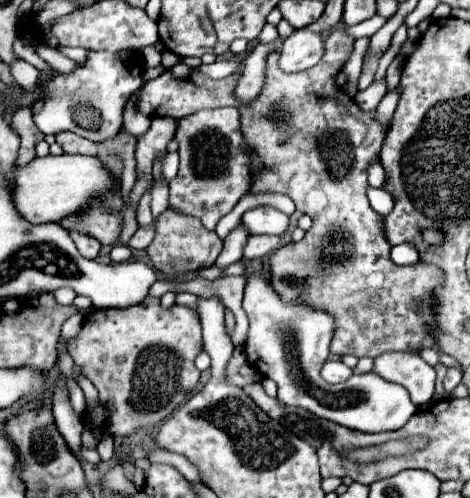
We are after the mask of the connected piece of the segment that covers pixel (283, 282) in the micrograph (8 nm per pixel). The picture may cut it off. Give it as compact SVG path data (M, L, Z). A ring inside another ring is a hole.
M343 28L333 30L325 40L323 58L309 70L297 74L285 74L277 66L277 52L267 58L267 82L261 96L247 108L233 98L233 88L237 76L223 80L211 80L205 74L189 68L187 64L177 64L171 70L165 70L159 78L149 80L139 90L135 108L147 116L173 116L183 118L193 112L213 108L213 106L237 106L243 122L243 136L251 150L259 154L267 166L261 176L253 172L251 192L281 192L287 194L299 212L305 212L313 218L313 226L307 230L301 242L287 244L271 256L271 282L275 292L289 302L311 304L319 310L331 312L335 316L345 314L351 318L351 324L335 330L331 348L335 356L353 354L357 358L369 356L375 358L389 350L411 350L419 352L421 348L435 346L431 336L431 292L443 284L443 272L431 264L413 264L413 266L395 266L389 258L391 244L383 236L381 216L369 206L367 200L367 168L371 160L379 156L385 132L377 122L375 112L365 114L359 106L335 86L333 78L343 68L353 50L353 38L345 34Z

